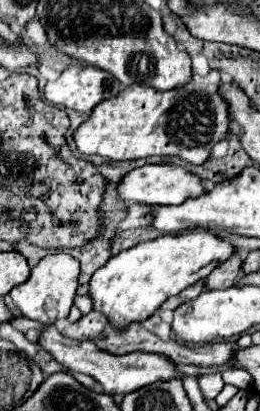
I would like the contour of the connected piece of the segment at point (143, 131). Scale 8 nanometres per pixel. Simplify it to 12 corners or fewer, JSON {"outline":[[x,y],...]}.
{"outline":[[221,74],[133,84],[73,132],[109,160],[203,164],[229,130]]}

